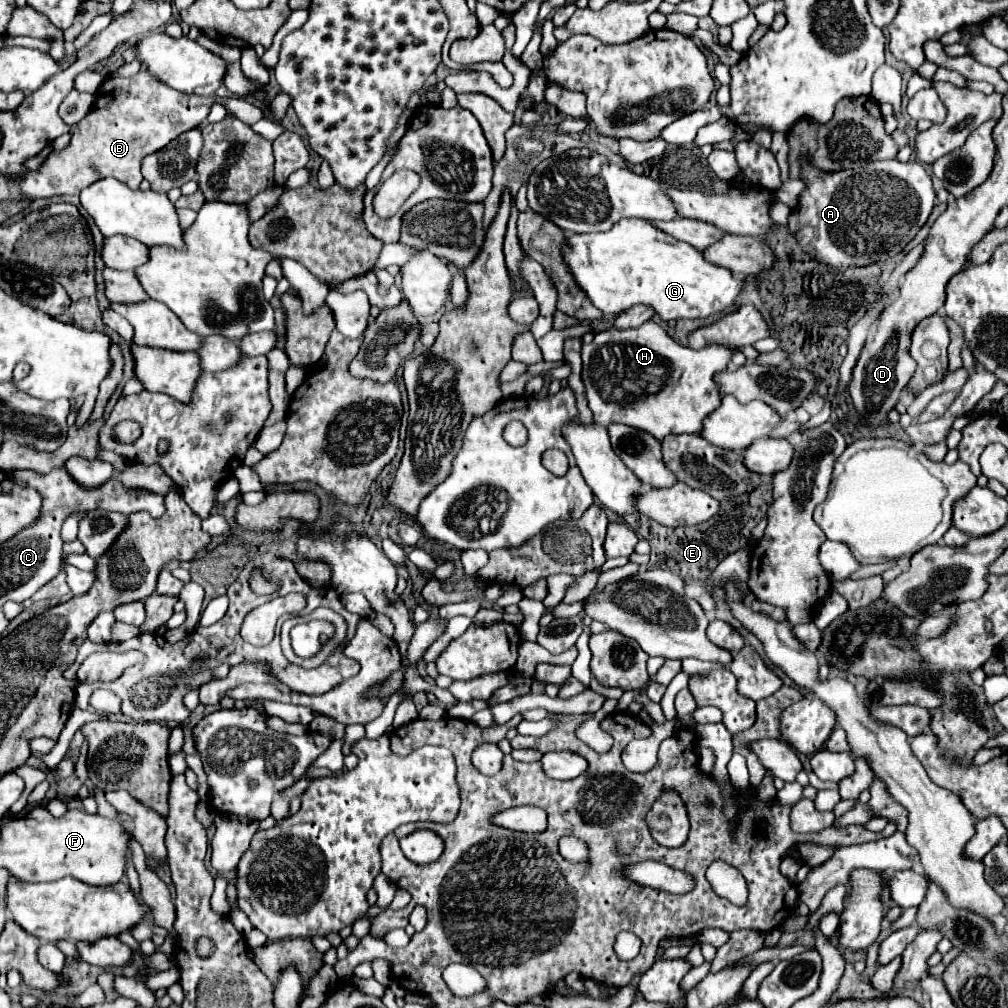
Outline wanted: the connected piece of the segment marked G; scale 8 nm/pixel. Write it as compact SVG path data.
M622 219L606 233L566 233L568 247L564 249L564 259L572 269L576 283L582 291L588 293L590 301L604 313L604 317L620 315L622 311L634 305L648 305L660 315L664 321L670 319L704 319L708 315L724 313L734 299L742 293L744 279L734 277L726 267L718 267L708 263L696 247L690 247L684 241L672 239L662 229L654 227L646 219Z

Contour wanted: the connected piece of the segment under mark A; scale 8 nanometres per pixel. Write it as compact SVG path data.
M806 161L802 163L802 179L808 183L808 187L800 195L796 211L792 211L790 215L788 229L798 235L798 243L808 249L812 257L826 263L836 273L844 273L848 267L876 263L880 257L898 255L922 229L936 203L932 177L918 161L872 161L866 167L842 169L836 173L824 173Z

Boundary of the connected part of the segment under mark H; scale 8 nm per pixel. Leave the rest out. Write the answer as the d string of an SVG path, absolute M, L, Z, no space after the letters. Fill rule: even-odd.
M646 321L638 329L622 331L610 327L606 331L600 331L590 345L582 347L582 379L586 385L586 397L594 413L594 421L604 427L610 423L638 427L640 431L654 435L658 441L662 441L666 435L700 433L706 415L710 415L710 411L720 405L720 393L714 383L714 373L724 371L730 357L732 349L722 345L708 345L700 351L684 347L654 321Z

